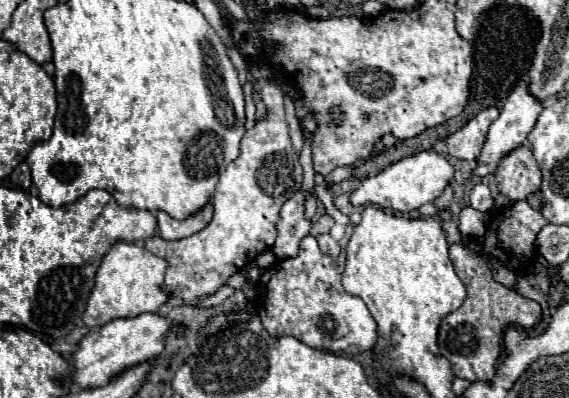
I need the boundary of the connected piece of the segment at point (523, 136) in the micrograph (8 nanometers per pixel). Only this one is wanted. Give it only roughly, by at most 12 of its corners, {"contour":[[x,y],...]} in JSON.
{"contour":[[519,83],[491,123],[471,175],[527,143],[543,107]]}

